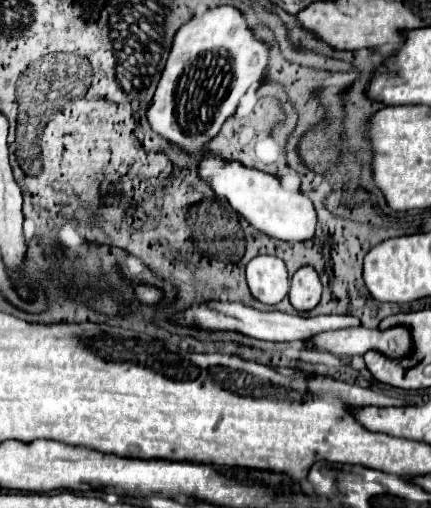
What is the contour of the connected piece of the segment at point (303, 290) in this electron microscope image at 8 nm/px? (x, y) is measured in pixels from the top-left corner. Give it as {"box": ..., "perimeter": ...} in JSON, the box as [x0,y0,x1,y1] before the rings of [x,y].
{"box":[291,266,321,312],"perimeter":[[[301,266],[291,280],[291,304],[305,312],[317,306],[321,298],[321,280],[319,274],[315,274],[315,268]]]}

